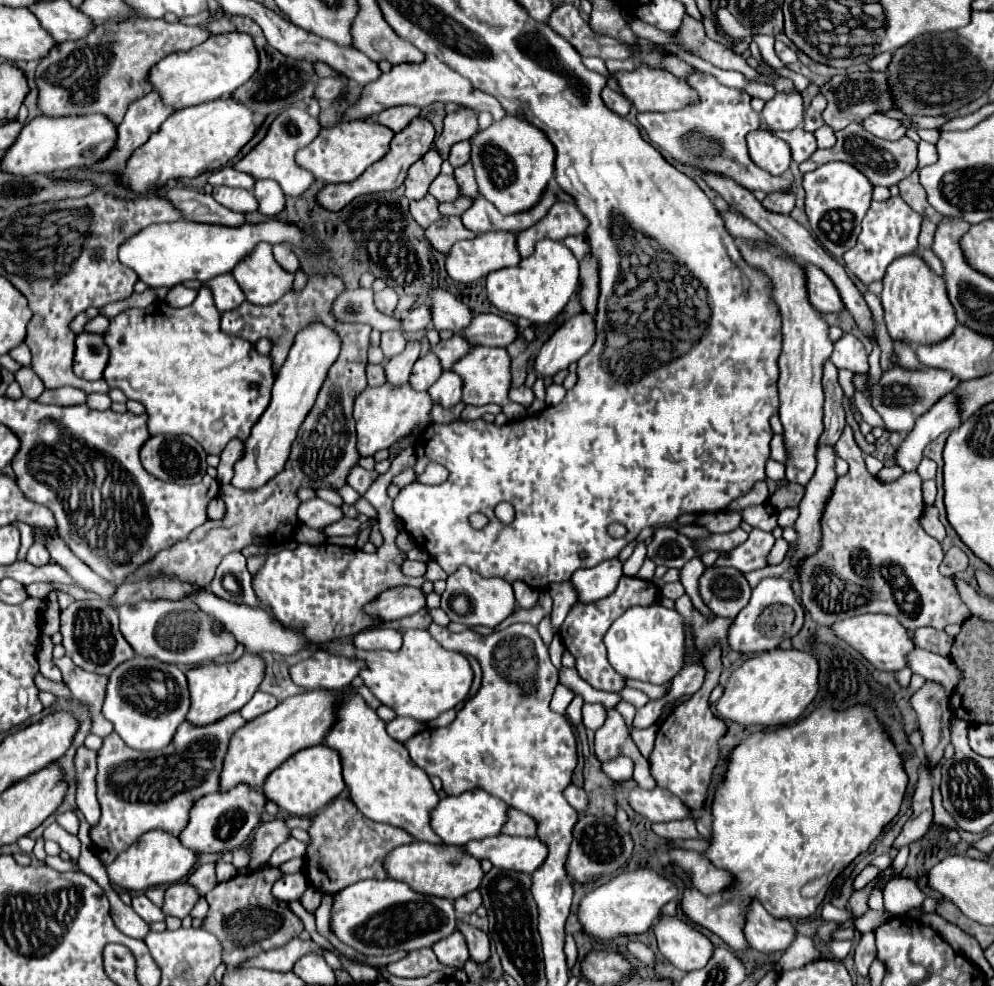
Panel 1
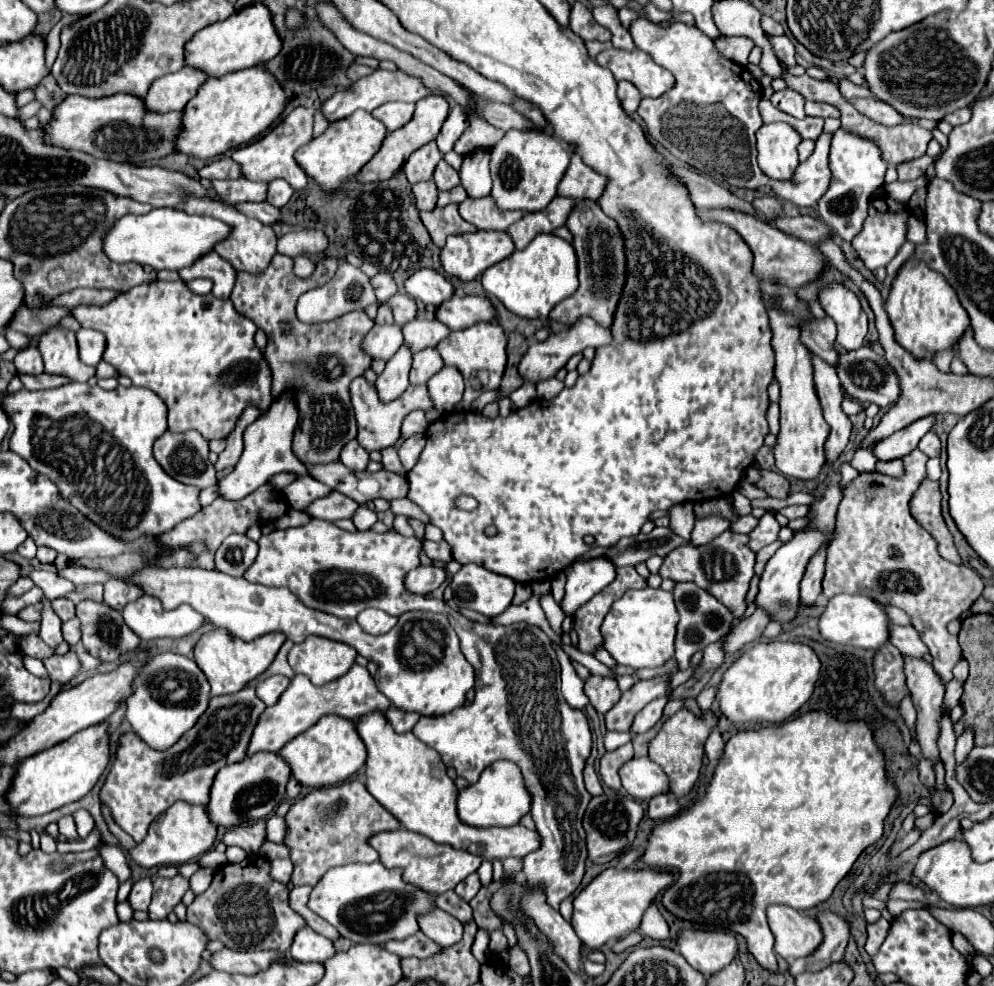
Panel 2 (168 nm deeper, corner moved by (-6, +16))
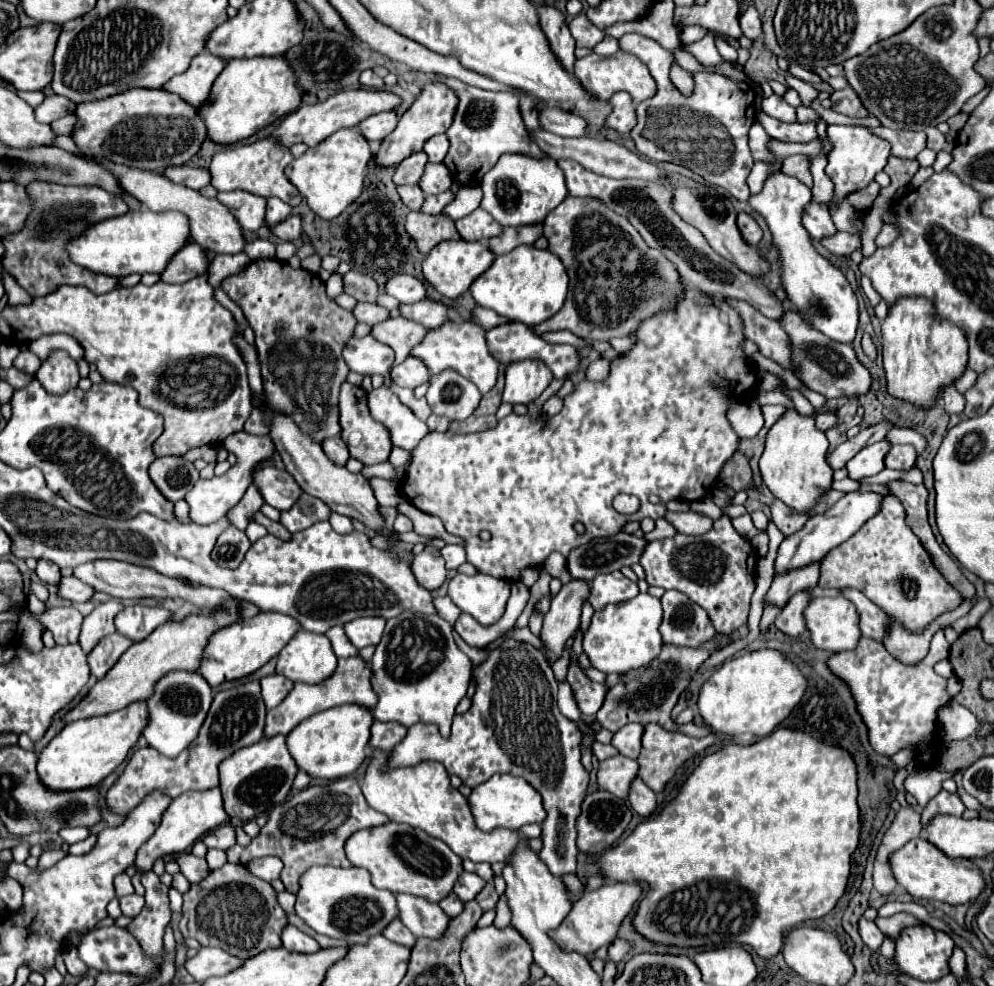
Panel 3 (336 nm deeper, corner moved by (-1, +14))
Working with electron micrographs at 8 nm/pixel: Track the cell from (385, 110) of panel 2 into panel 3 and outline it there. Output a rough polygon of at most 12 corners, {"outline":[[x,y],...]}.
{"outline":[[393,110],[379,112],[359,124],[369,144],[381,142],[397,126]]}

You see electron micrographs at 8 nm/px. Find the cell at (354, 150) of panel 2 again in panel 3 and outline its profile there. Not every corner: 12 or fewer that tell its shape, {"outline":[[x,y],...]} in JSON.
{"outline":[[339,130],[285,174],[317,216],[361,196],[371,150]]}

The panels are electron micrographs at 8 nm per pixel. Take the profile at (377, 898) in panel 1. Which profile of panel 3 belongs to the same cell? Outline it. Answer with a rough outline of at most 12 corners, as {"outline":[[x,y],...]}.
{"outline":[[313,866],[295,914],[363,944],[397,918],[395,894],[363,868]]}

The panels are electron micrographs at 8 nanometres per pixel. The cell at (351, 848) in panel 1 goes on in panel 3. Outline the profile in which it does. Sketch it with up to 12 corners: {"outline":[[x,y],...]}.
{"outline":[[353,776],[315,784],[275,806],[227,862],[283,860],[299,890],[315,864],[351,866],[345,840],[387,822]]}

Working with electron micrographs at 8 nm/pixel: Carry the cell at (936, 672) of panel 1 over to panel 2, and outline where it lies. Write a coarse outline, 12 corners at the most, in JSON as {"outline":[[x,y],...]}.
{"outline":[[892,626],[892,644],[922,658],[928,646],[912,626]]}

